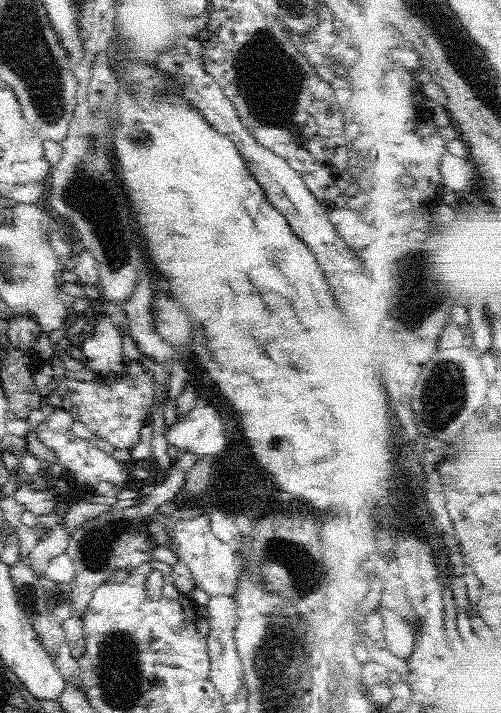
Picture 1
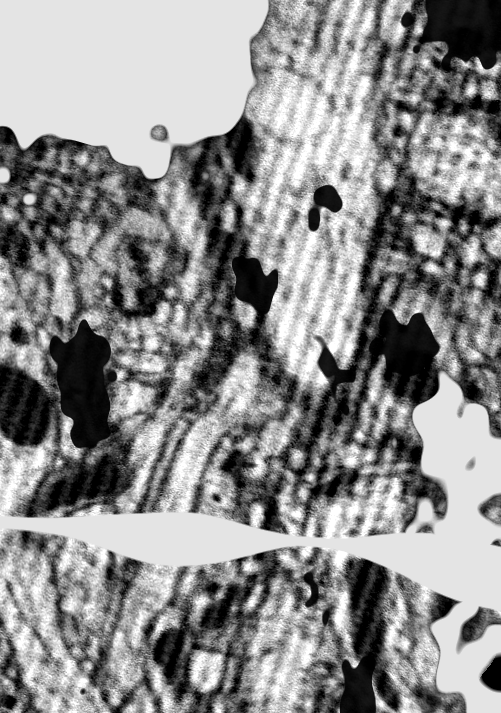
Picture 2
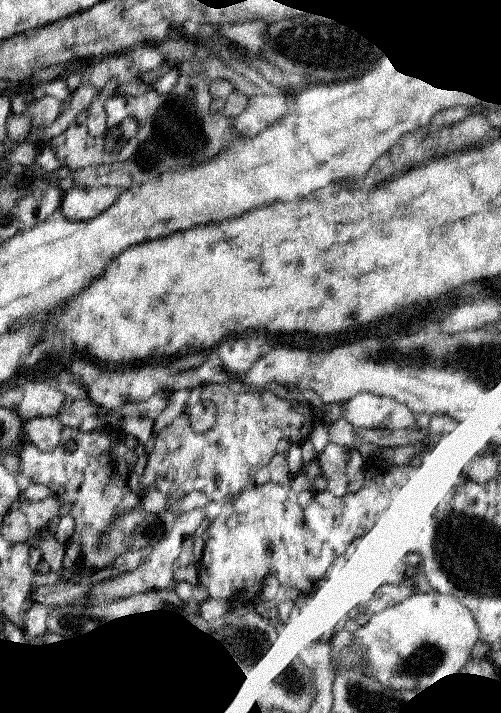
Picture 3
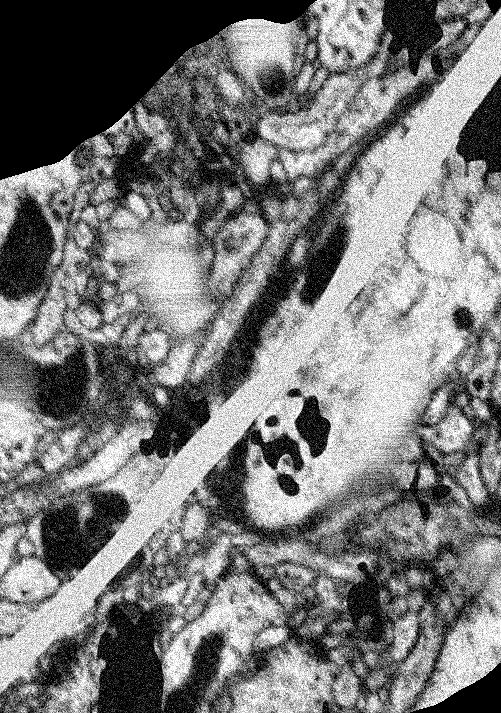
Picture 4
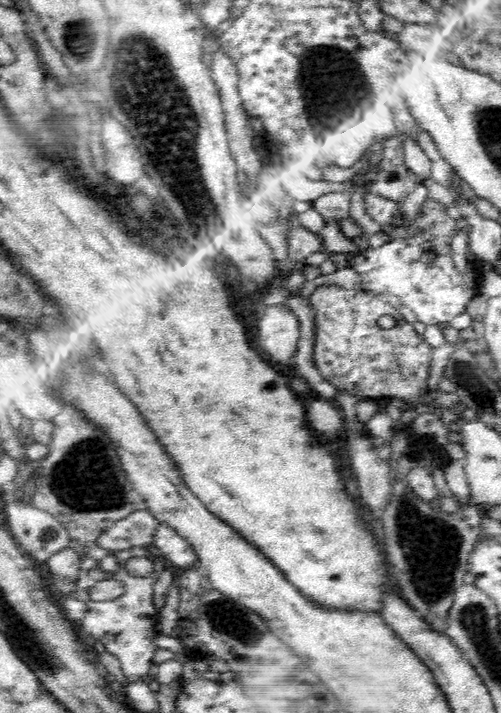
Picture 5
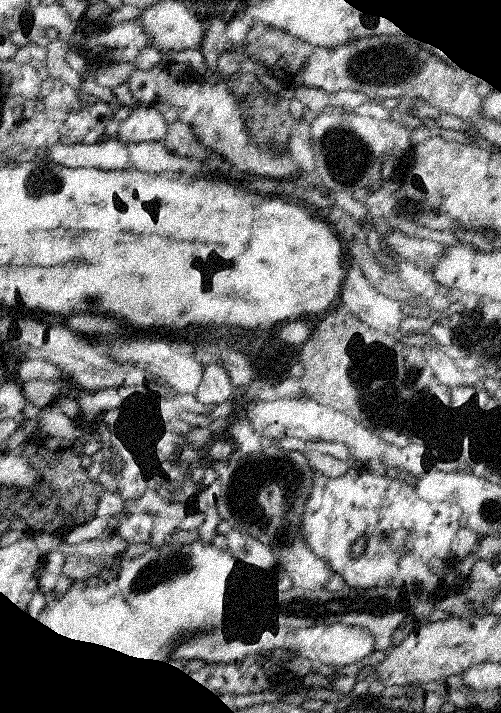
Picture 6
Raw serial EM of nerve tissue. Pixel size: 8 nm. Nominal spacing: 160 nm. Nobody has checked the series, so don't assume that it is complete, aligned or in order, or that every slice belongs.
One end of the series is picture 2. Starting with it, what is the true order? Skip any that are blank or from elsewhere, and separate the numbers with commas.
2, 4, 6, 1, 5, 3

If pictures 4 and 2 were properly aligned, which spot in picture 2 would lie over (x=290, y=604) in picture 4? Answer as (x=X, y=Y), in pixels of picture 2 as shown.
(x=390, y=489)

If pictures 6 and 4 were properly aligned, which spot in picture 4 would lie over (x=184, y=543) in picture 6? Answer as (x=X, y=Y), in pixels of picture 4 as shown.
(x=37, y=264)

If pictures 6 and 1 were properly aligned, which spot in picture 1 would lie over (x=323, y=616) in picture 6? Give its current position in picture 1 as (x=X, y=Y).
(x=53, y=656)

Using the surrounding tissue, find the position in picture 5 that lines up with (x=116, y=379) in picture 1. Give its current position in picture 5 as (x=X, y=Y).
(x=381, y=369)

